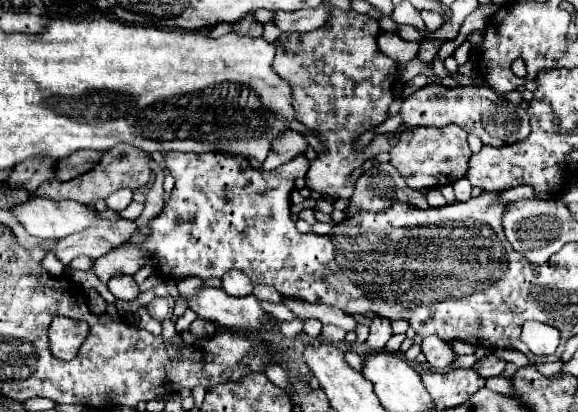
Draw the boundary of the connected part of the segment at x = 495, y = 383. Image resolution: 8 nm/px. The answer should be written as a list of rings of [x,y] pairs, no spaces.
[[[494,376],[494,378],[486,378],[486,386],[490,390],[496,390],[500,394],[506,394],[506,396],[512,396],[512,384],[508,378],[504,376]]]

